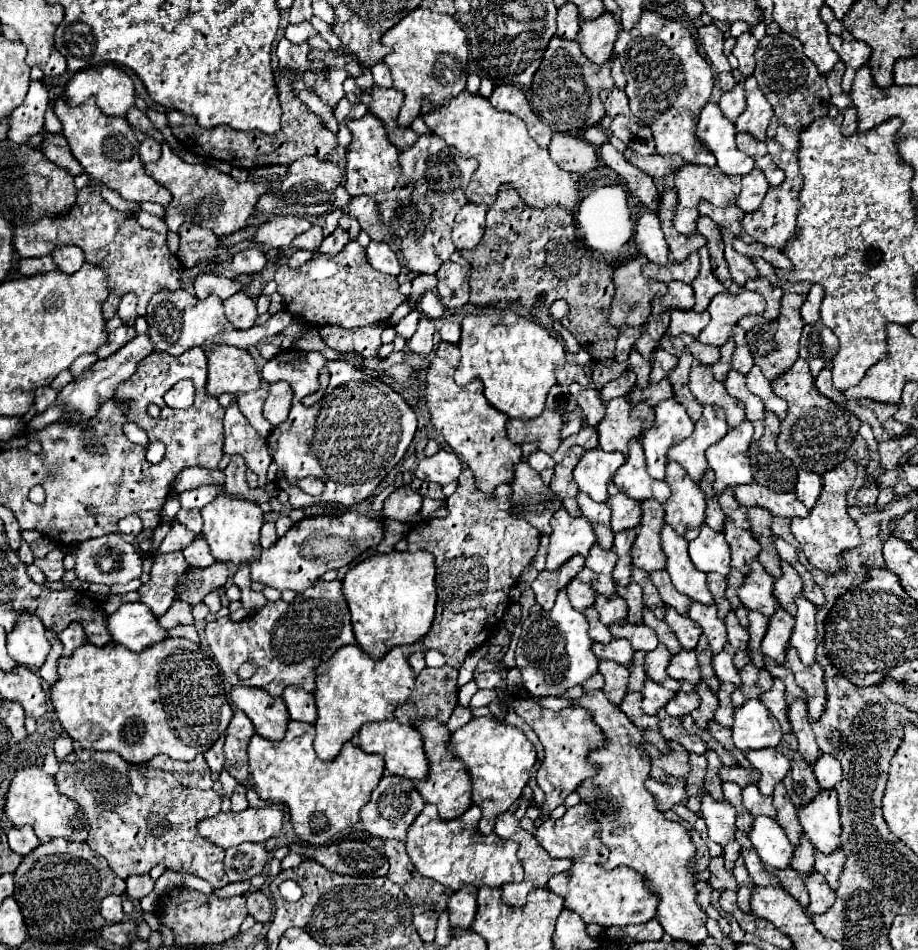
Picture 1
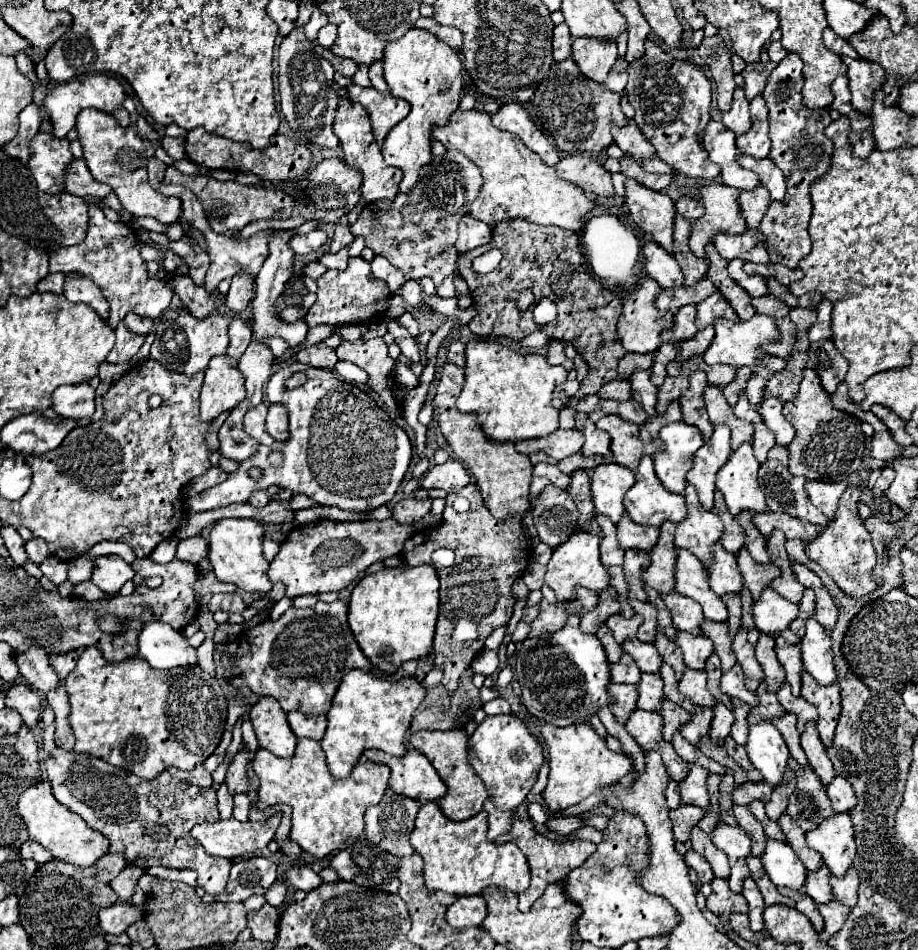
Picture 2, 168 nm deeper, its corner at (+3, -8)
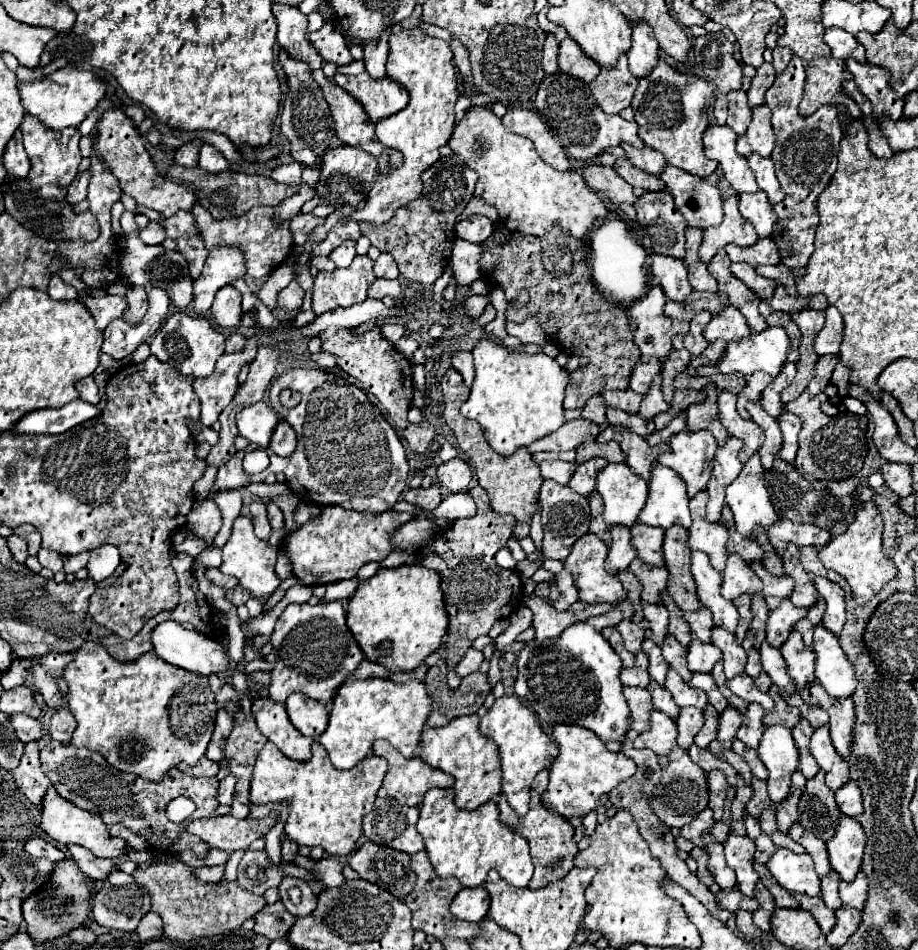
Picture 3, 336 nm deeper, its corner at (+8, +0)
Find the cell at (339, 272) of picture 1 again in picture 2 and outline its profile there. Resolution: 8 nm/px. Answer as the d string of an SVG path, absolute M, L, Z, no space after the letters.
M363 257L349 259L349 267L345 271L329 269L317 279L317 303L305 315L305 323L309 327L329 323L329 325L363 325L375 319L381 319L389 307L389 287L385 281L375 279L371 273L371 265Z

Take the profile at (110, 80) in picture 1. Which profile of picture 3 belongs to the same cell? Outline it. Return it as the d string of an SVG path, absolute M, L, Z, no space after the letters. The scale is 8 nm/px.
M72 67L58 69L52 75L34 83L18 83L18 87L25 112L38 117L44 125L56 131L62 131L66 127L78 127L96 107L96 103L106 95L104 79L98 79L92 71L80 71Z

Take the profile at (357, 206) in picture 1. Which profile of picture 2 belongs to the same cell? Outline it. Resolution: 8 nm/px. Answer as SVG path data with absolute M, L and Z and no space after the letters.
M447 151L441 157L433 157L433 161L421 169L421 181L413 193L409 193L409 195L397 193L393 203L369 203L361 211L357 223L351 225L351 233L355 237L357 235L365 237L367 247L373 249L375 255L383 255L391 265L401 269L407 279L419 281L423 277L431 277L435 287L439 287L443 283L443 279L447 275L451 275L457 267L455 265L457 257L459 257L459 253L455 249L457 223L463 215L469 213L469 205L475 201L481 185L483 185L483 177L481 177L481 171L477 169L477 165L473 165L473 161L469 161L459 151Z

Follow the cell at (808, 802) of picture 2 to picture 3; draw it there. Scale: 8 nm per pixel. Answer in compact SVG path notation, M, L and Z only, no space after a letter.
M818 771L806 781L806 789L798 801L800 825L812 831L822 841L828 841L834 833L836 821L840 819L840 809L834 801L834 791L824 785L824 771Z

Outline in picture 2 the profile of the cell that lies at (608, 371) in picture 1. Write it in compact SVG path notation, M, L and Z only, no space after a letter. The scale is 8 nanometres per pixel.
M615 379L613 383L607 383L597 393L601 399L615 399L615 401L629 401L631 399L631 383Z

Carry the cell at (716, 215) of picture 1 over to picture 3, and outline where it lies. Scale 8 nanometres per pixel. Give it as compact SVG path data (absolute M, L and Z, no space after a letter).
M770 237L758 239L754 245L750 247L738 247L738 245L728 245L726 253L730 257L730 261L746 261L752 267L756 265L776 265L780 263L780 255L778 249L774 245L774 241Z

